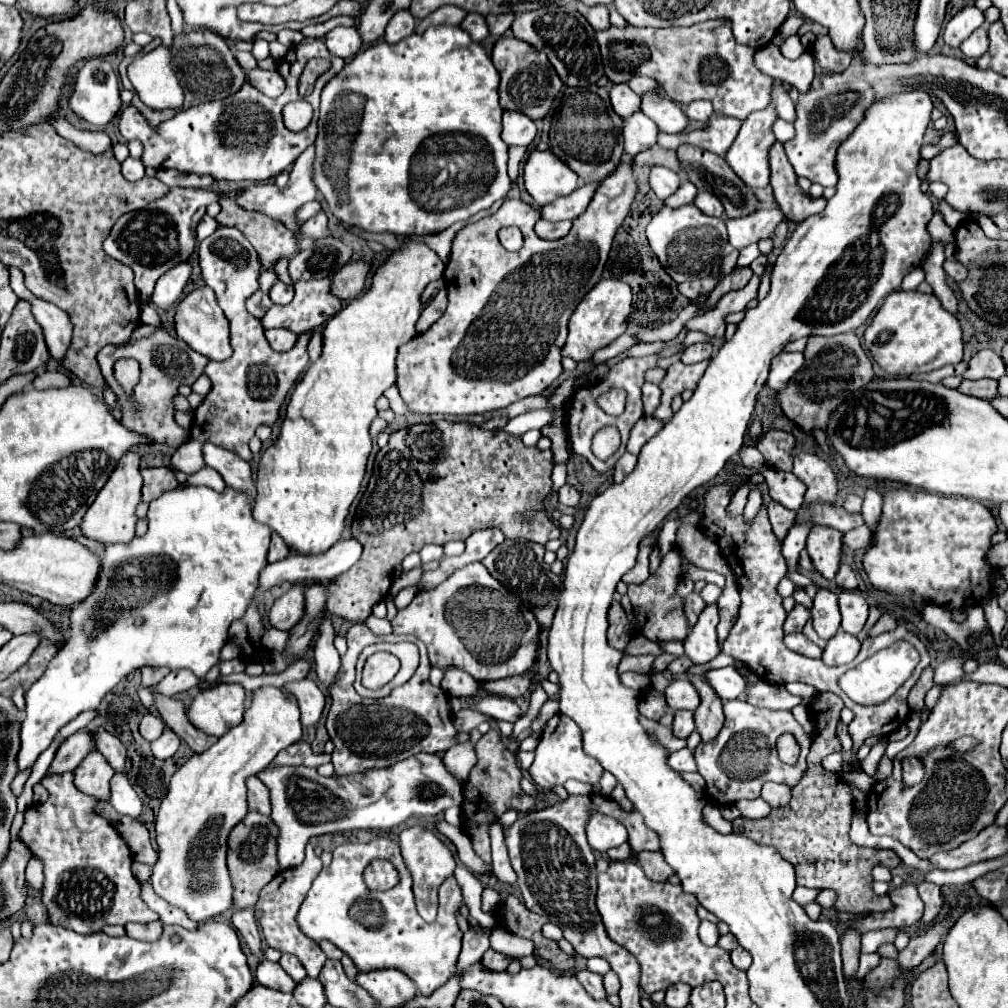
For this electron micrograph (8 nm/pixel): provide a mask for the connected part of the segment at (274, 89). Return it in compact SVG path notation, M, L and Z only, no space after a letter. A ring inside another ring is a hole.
M256 67L248 73L248 81L268 97L278 97L284 91L284 79L278 75L278 71L264 71Z

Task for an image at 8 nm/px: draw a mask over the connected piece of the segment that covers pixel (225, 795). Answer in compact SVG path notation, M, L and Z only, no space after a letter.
M258 687L252 693L252 703L244 713L244 721L232 727L226 735L218 739L210 749L200 755L192 755L170 779L168 793L160 805L156 817L156 841L158 841L158 861L152 869L152 887L156 895L174 907L180 907L196 923L220 915L232 905L232 881L226 867L226 839L230 829L244 819L246 807L246 779L262 771L278 751L290 747L302 737L302 723L296 699L282 687Z

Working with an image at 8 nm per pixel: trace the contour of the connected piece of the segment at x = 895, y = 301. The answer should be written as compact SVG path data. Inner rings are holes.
M896 291L890 293L884 301L884 305L878 309L878 313L874 315L872 323L868 325L866 333L864 333L864 341L866 347L872 351L874 361L888 371L890 375L896 373L912 373L912 371L932 371L932 369L940 369L944 365L956 365L962 361L962 349L964 349L964 341L962 341L962 329L958 319L948 313L942 303L936 299L936 295L924 295L918 291Z

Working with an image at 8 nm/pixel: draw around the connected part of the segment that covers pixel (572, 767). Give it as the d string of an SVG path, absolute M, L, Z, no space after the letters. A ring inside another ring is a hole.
M556 713L548 719L534 755L536 757L528 773L534 785L542 791L552 791L558 785L564 785L568 779L578 779L578 781L596 785L604 773L602 765L582 751L582 733L578 731L578 725L572 719L566 719L566 715L562 713Z

